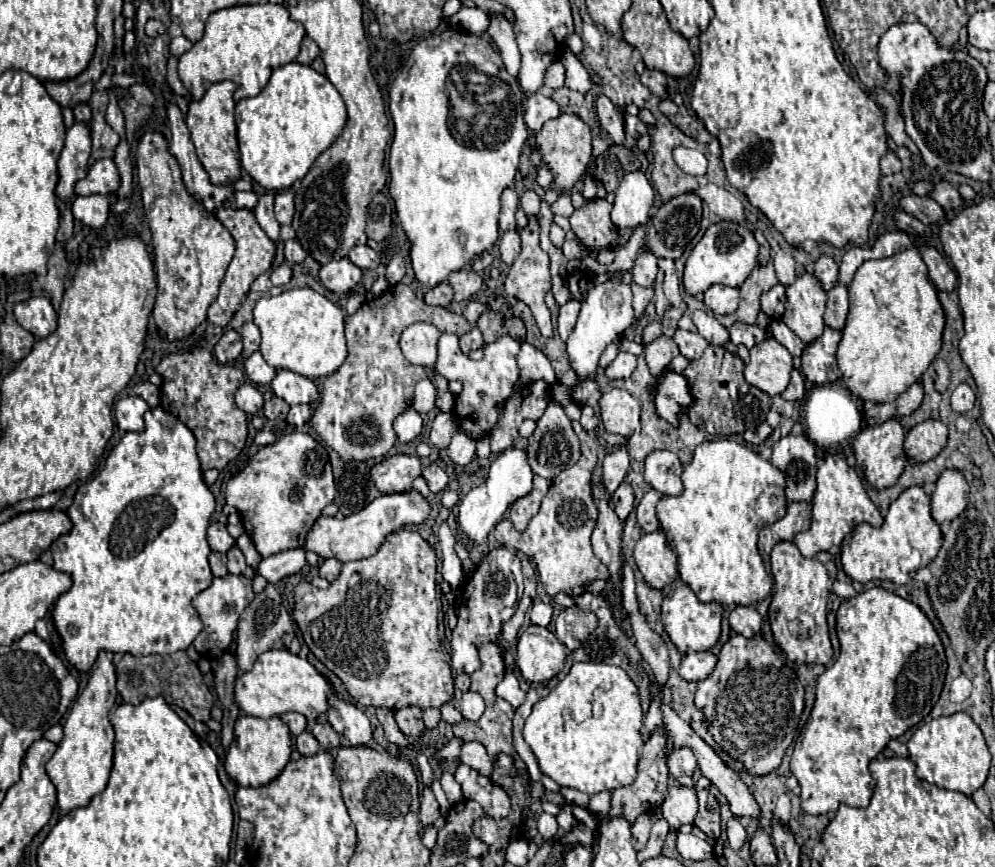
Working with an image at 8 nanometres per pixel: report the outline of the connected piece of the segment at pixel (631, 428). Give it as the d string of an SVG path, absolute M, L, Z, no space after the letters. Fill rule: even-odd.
M610 389L600 397L600 417L608 433L630 437L640 429L640 401L628 391Z

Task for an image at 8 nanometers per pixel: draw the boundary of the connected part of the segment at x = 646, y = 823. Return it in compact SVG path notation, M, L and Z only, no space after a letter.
M642 813L642 815L638 815L638 819L632 825L632 847L636 851L644 849L648 843L648 837L650 837L650 817L646 813Z

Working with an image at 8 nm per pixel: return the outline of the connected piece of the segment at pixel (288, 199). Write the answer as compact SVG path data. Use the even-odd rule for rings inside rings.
M290 191L276 193L274 195L274 213L280 225L286 225L292 221L294 215L294 195Z

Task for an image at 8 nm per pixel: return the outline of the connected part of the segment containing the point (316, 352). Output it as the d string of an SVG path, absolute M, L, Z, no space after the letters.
M310 287L262 297L254 307L254 323L260 327L260 351L274 369L290 369L308 379L332 375L348 357L344 311Z

